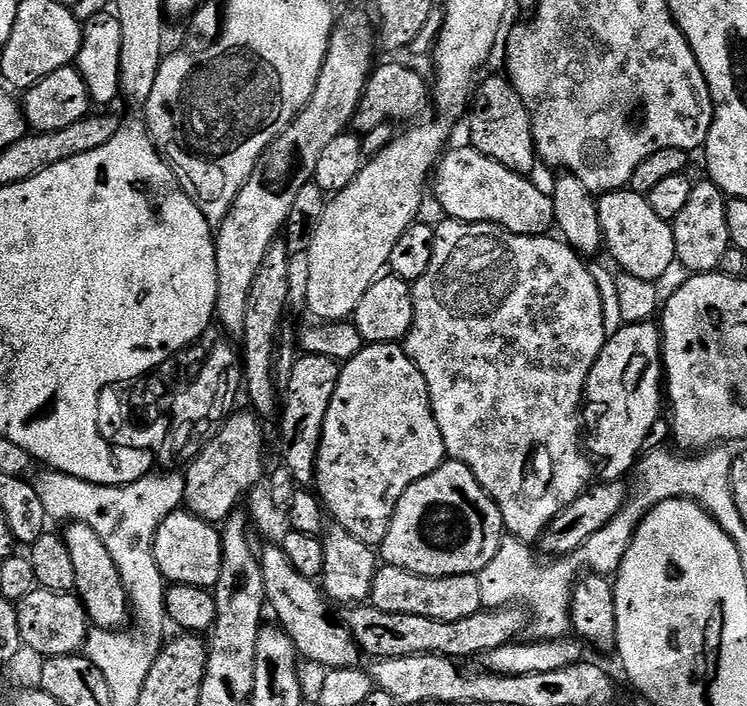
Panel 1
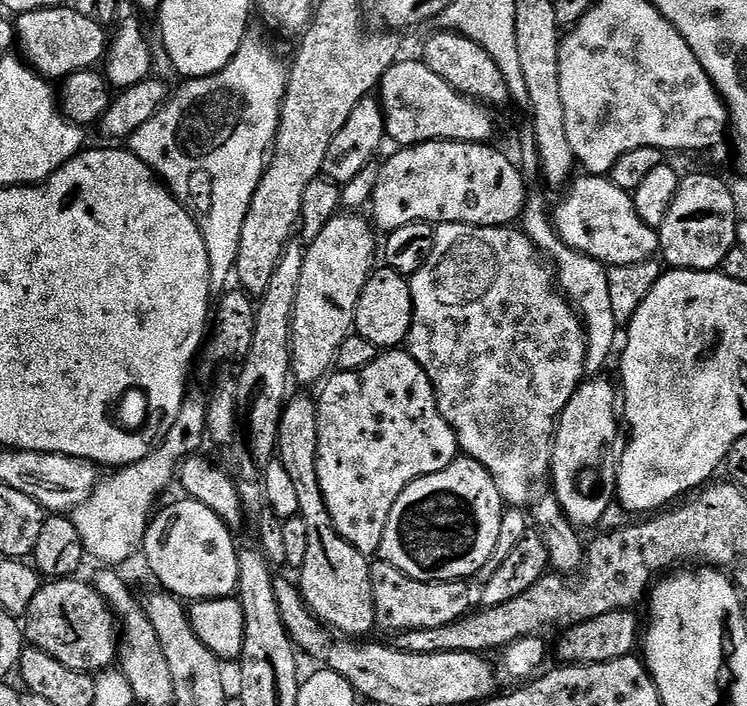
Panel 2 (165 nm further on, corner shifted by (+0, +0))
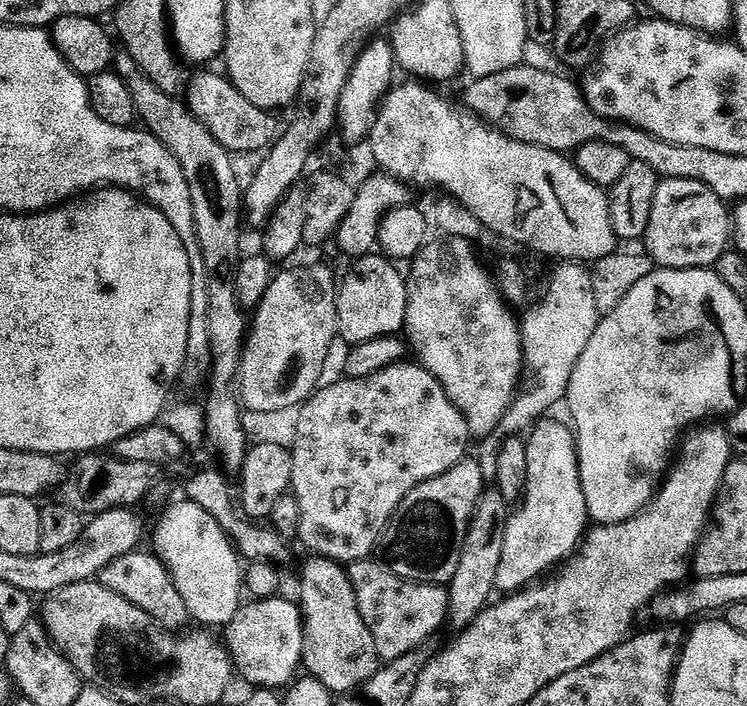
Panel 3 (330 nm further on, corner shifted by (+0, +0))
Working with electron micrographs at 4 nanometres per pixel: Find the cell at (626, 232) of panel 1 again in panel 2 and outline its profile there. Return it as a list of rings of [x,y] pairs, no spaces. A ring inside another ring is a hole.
[[[584,174],[581,177],[571,181],[569,192],[561,198],[554,214],[561,239],[576,253],[599,260],[605,266],[653,259],[660,252],[660,234],[639,217],[633,197],[608,176]]]

